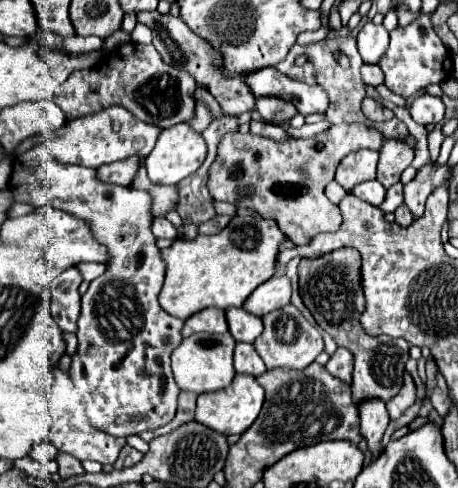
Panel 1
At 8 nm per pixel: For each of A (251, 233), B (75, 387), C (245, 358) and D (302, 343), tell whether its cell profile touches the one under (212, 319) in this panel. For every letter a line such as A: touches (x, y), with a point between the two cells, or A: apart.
A: touches (204, 308)
B: touches (182, 329)
C: apart
D: apart

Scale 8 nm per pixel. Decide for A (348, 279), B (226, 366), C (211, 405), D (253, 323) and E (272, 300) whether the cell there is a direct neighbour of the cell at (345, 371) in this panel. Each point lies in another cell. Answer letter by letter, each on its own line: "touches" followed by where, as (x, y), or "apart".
A: touches (353, 361)
B: apart
C: apart
D: apart
E: apart

